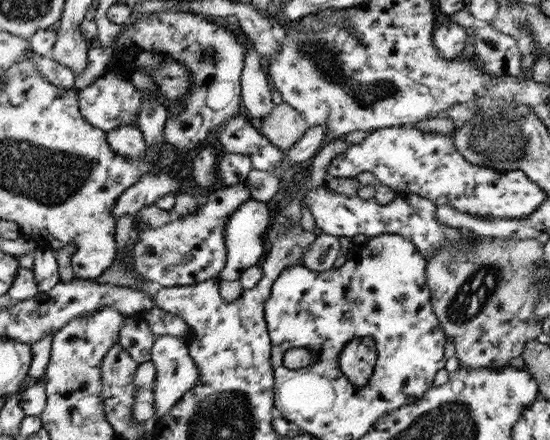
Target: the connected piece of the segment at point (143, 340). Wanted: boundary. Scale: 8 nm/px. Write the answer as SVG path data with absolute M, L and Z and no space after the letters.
M128 317L120 330L119 344L139 364L150 360L155 336L148 328L144 318Z

